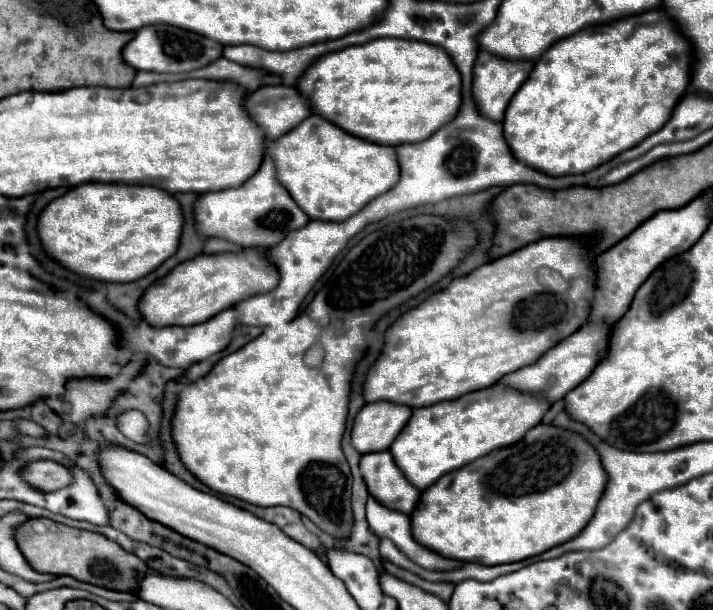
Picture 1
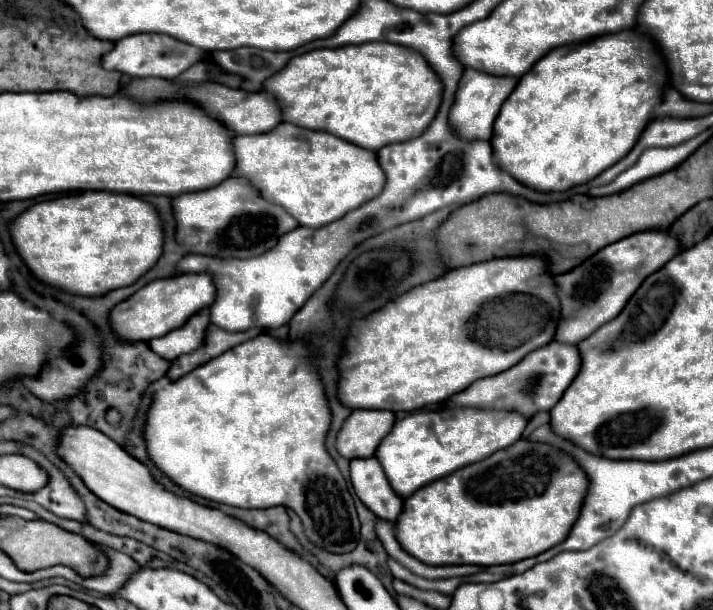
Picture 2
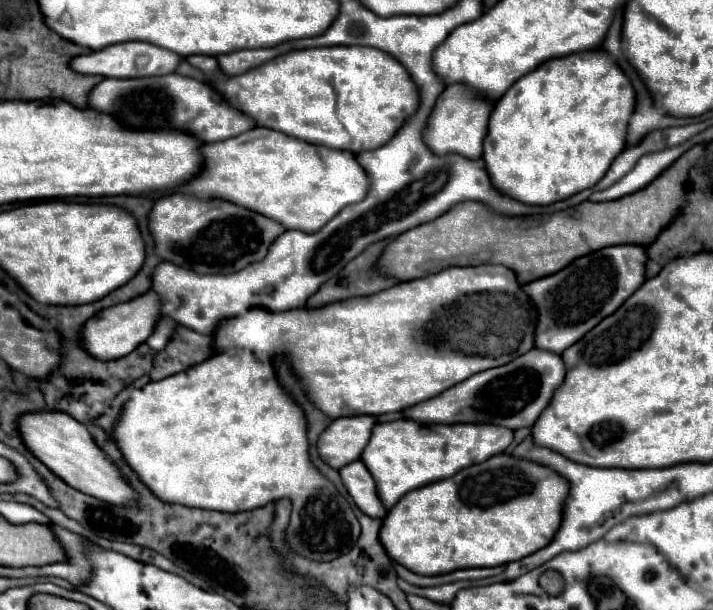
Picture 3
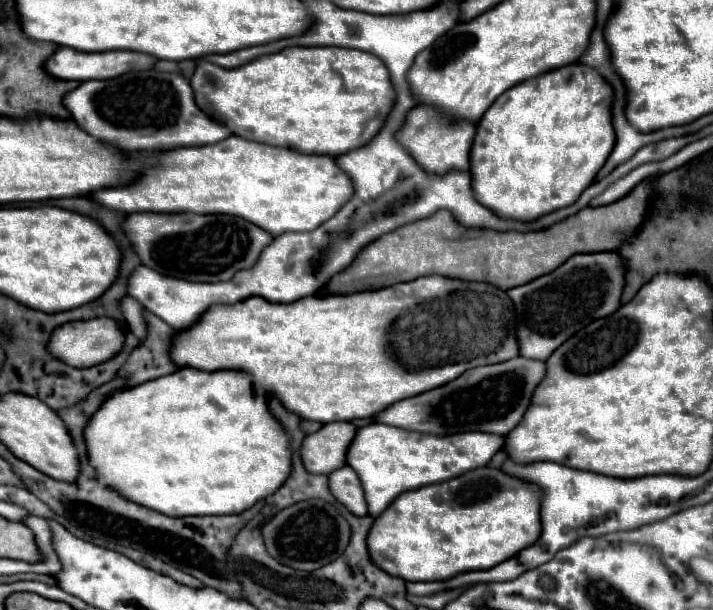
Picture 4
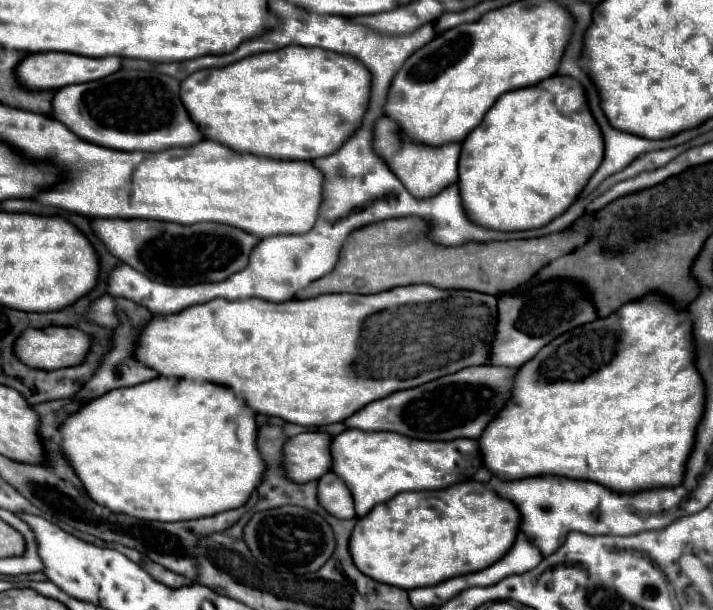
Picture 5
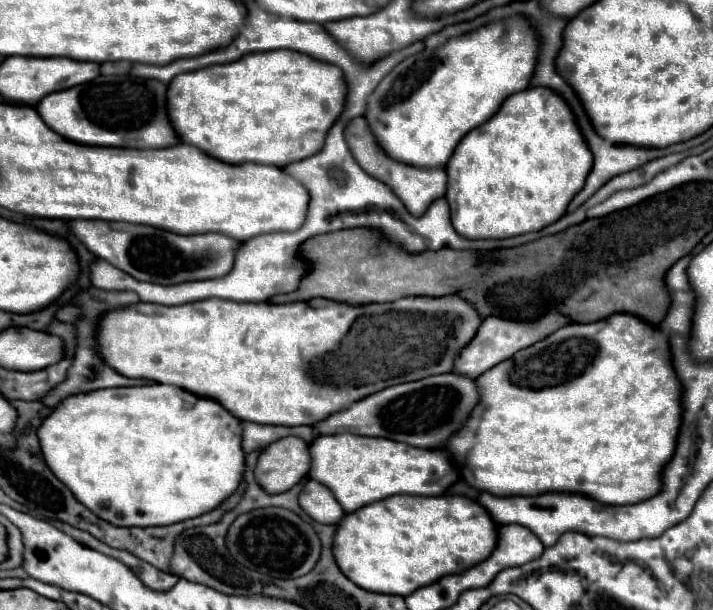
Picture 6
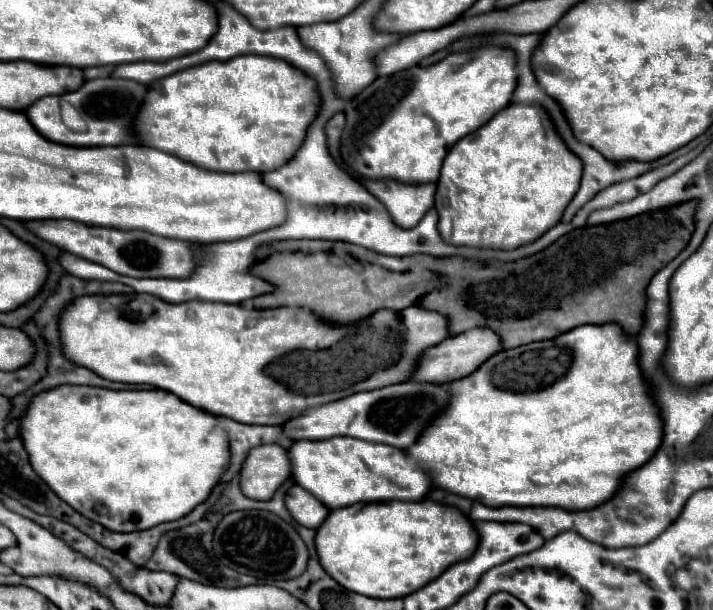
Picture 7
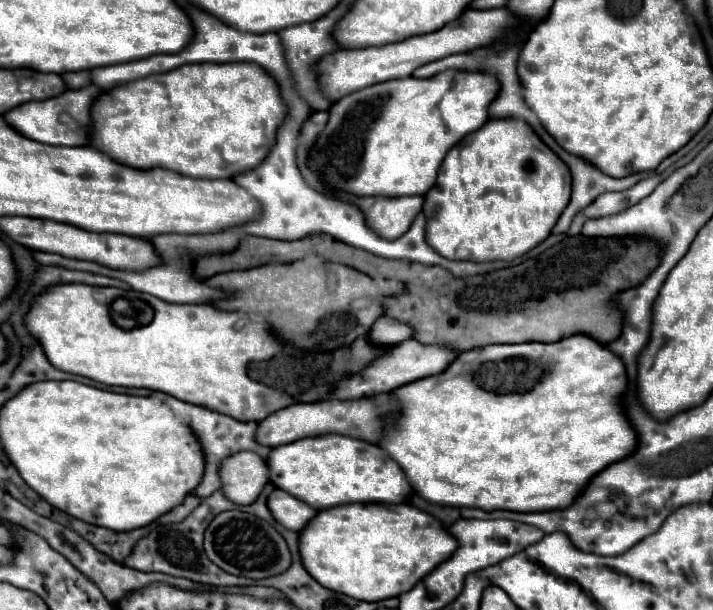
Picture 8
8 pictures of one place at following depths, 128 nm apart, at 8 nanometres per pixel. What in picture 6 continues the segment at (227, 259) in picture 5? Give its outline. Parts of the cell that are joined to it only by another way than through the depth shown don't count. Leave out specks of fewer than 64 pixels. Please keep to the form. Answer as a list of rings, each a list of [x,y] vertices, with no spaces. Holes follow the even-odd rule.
[[[72,220],[70,228],[94,256],[110,262],[126,274],[132,274],[136,280],[156,284],[180,284],[190,280],[222,278],[232,270],[236,250],[242,244],[240,240],[218,232],[184,236],[154,226],[106,220]]]

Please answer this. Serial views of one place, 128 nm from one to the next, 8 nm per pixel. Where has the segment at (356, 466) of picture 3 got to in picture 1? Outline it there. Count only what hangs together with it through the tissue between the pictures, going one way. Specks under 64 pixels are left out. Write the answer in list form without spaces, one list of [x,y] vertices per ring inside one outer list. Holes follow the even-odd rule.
[[[390,450],[364,454],[360,468],[368,486],[368,492],[384,506],[412,514],[420,500],[420,490],[412,486],[402,470],[396,466]]]

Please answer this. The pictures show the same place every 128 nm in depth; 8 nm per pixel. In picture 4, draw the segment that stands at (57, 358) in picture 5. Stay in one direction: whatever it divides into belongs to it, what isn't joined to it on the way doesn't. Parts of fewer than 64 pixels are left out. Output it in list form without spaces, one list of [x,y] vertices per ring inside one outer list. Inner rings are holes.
[[[92,318],[82,322],[68,322],[54,330],[52,334],[52,352],[60,354],[70,366],[84,368],[84,366],[96,366],[100,362],[106,362],[108,358],[114,358],[124,346],[124,330],[114,318]]]

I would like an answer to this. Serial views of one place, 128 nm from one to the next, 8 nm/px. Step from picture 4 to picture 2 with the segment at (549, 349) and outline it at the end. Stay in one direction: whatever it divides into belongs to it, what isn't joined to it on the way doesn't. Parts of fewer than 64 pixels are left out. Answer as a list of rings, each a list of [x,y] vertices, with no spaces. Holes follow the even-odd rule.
[[[644,230],[602,248],[578,268],[556,276],[554,280],[560,288],[562,300],[562,320],[556,332],[556,340],[578,344],[594,334],[602,324],[610,322],[622,312],[622,308],[644,282],[644,278],[660,270],[660,266],[664,266],[680,250],[680,240],[672,232]]]

